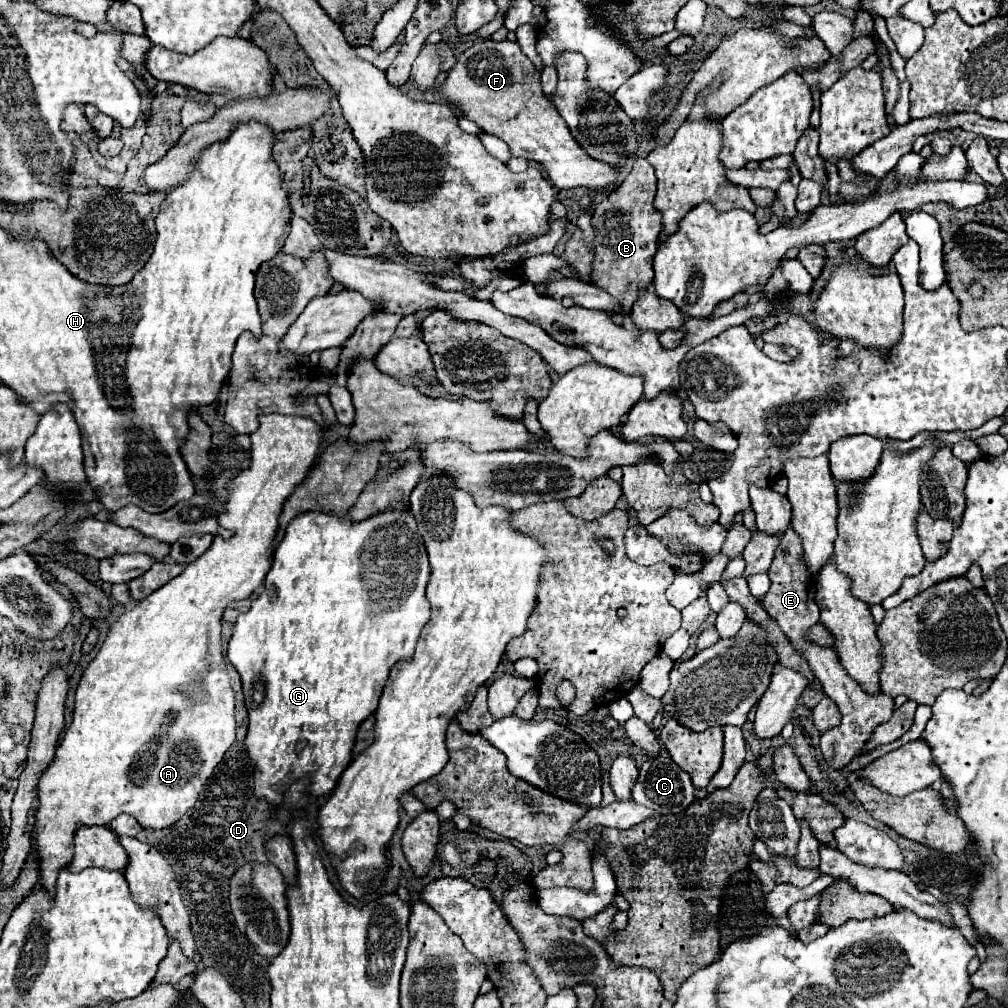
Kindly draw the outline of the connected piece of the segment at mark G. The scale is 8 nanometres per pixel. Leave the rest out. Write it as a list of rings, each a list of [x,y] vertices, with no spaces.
[[[306,512],[302,516],[296,516],[290,526],[286,528],[284,540],[278,544],[274,552],[274,562],[270,572],[264,580],[264,592],[258,596],[258,600],[252,602],[250,612],[240,614],[238,622],[234,626],[234,634],[228,642],[228,660],[234,664],[242,678],[242,688],[246,696],[246,708],[248,708],[248,734],[244,738],[244,750],[254,760],[254,794],[258,800],[266,800],[270,808],[278,808],[282,804],[282,796],[288,790],[288,786],[298,778],[310,778],[308,794],[312,796],[326,796],[334,790],[340,774],[346,770],[346,766],[352,760],[352,748],[356,740],[358,726],[376,712],[378,700],[382,696],[382,690],[386,686],[386,680],[400,660],[412,660],[414,646],[418,640],[418,634],[422,626],[430,618],[430,604],[426,600],[426,584],[430,578],[430,564],[428,554],[424,548],[424,540],[418,534],[416,520],[410,512],[380,512],[368,520],[362,520],[358,524],[352,524],[348,516],[334,516],[334,514],[322,514],[322,512]]]

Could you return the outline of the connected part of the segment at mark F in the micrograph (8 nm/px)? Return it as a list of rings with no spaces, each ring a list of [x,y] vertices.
[[[474,40],[450,70],[440,92],[444,98],[460,106],[464,116],[474,120],[482,132],[504,140],[512,156],[540,162],[556,188],[586,188],[600,194],[616,186],[620,174],[618,168],[590,158],[586,150],[576,144],[554,104],[542,96],[538,70],[522,54],[518,42]]]

